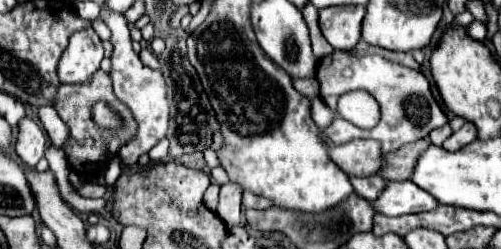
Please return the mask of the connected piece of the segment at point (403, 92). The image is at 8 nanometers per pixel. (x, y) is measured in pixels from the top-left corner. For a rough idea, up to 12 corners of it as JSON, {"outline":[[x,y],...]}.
{"outline":[[380,55],[320,59],[320,97],[368,91],[380,123],[336,115],[326,139],[376,139],[386,153],[448,121],[420,71]]}

